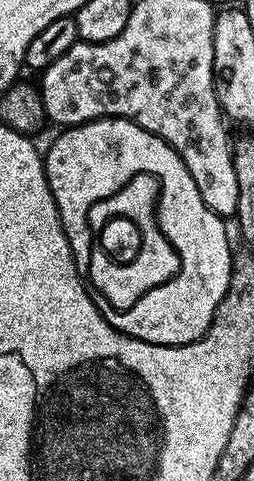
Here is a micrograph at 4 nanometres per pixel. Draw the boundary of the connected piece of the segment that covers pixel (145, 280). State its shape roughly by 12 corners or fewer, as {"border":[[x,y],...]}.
{"border":[[136,174],[94,203],[89,227],[136,222],[138,254],[118,263],[94,248],[87,279],[128,309],[180,268],[161,232],[160,180]]}

